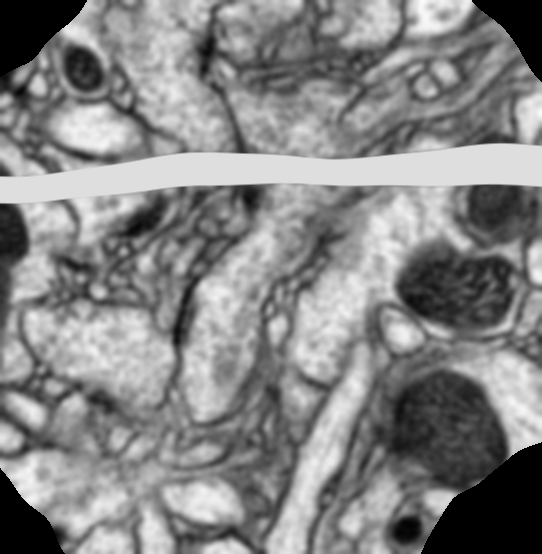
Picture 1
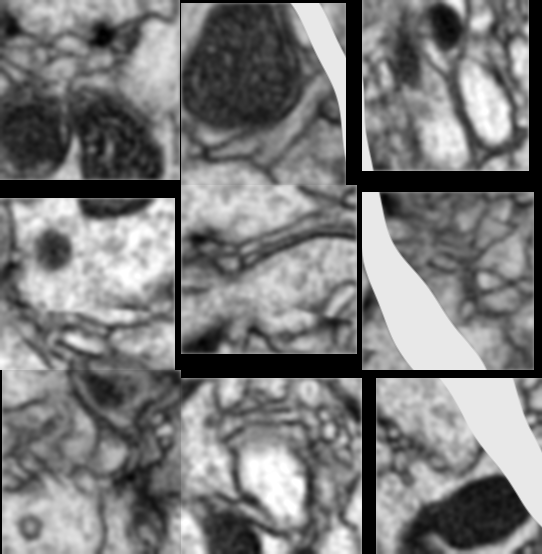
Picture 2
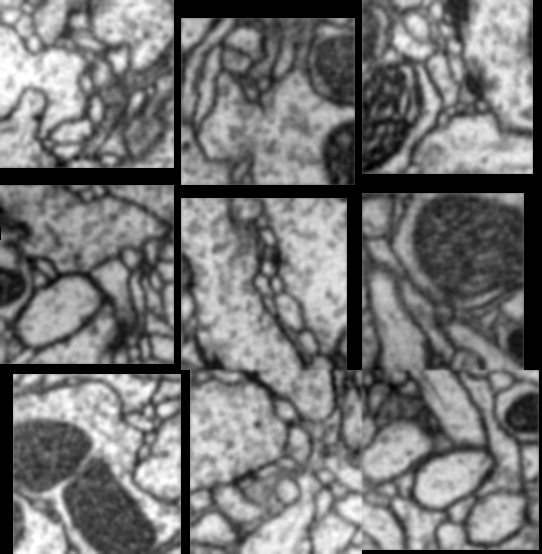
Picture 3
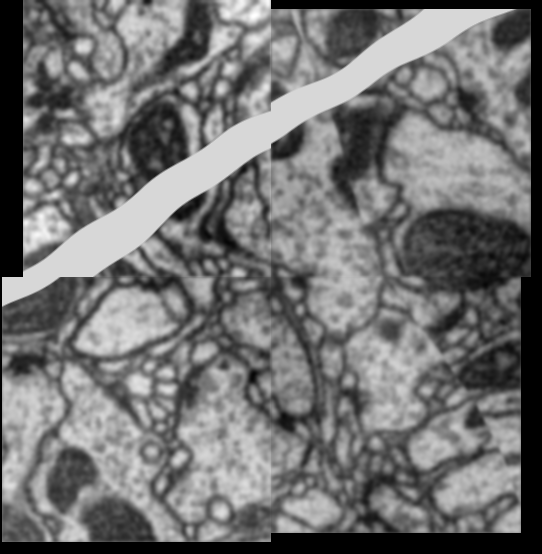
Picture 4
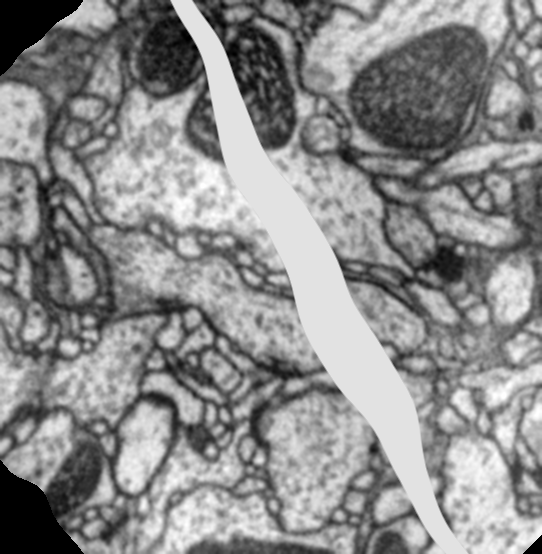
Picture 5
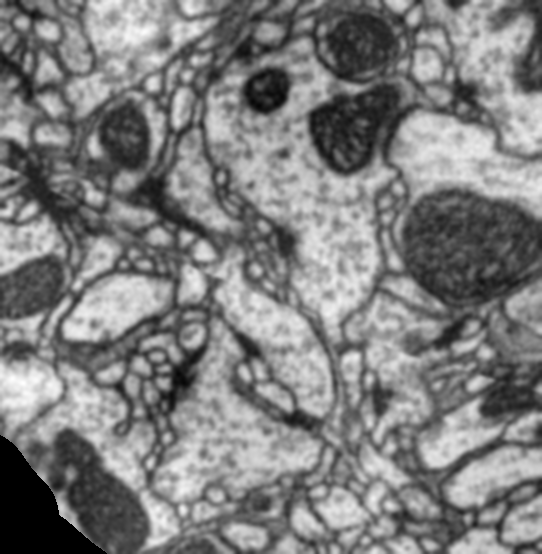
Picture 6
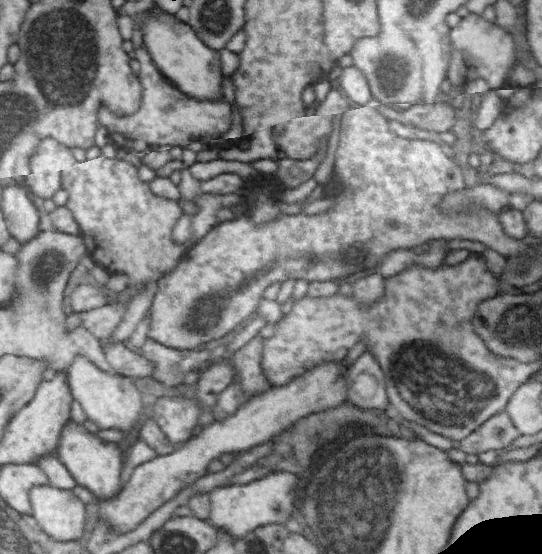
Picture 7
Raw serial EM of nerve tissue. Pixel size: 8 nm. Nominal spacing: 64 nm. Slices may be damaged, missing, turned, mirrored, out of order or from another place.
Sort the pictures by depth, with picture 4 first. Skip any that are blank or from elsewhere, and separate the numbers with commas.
4, 6, 2, 5, 3, 1, 7

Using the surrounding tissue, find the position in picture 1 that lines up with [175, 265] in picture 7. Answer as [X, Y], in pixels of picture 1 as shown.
[176, 354]

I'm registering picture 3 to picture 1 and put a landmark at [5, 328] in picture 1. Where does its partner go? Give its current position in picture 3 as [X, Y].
[131, 501]

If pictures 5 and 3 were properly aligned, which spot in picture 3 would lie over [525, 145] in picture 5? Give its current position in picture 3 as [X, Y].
[508, 361]

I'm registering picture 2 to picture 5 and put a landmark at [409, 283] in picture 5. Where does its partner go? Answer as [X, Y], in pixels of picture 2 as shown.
[343, 215]

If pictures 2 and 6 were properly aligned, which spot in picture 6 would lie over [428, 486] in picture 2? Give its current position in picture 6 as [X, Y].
[120, 452]

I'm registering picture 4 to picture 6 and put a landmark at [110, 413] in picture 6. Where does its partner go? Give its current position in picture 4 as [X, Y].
[117, 432]

